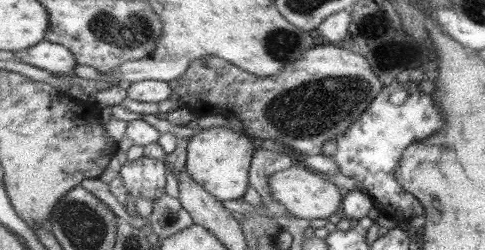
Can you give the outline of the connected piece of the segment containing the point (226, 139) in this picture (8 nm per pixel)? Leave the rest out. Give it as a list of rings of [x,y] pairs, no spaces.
[[[213,126],[200,130],[188,140],[185,170],[218,201],[240,199],[249,189],[246,171],[250,169],[254,155],[254,145],[246,133],[239,134],[228,126]]]

